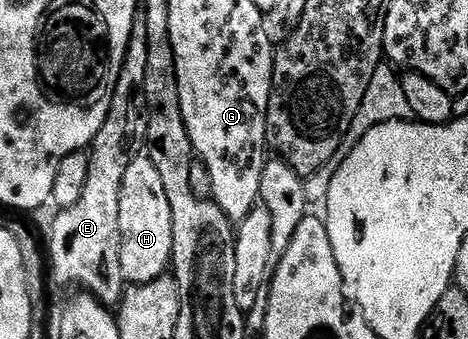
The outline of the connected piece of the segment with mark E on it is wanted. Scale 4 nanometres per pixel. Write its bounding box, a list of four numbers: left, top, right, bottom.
[46,16,148,307]

